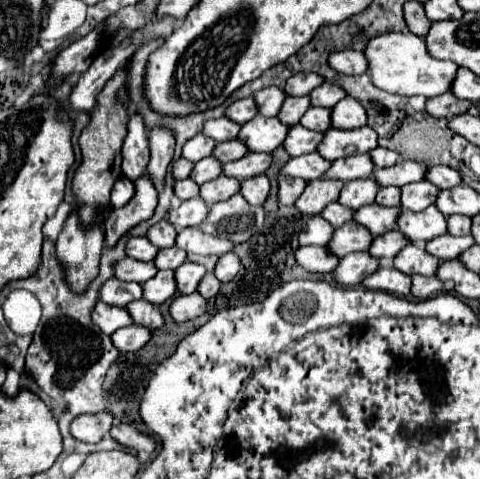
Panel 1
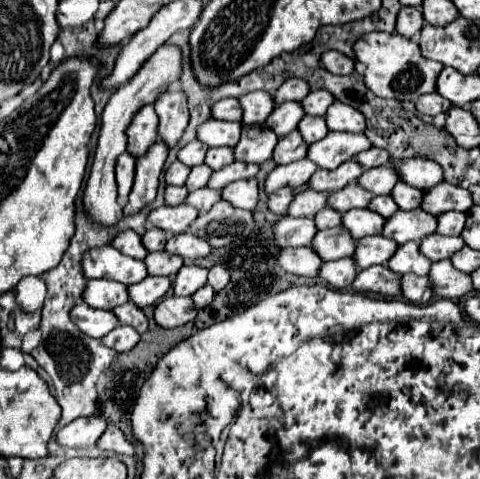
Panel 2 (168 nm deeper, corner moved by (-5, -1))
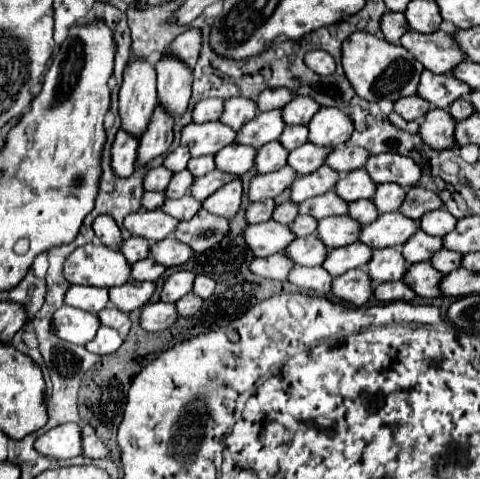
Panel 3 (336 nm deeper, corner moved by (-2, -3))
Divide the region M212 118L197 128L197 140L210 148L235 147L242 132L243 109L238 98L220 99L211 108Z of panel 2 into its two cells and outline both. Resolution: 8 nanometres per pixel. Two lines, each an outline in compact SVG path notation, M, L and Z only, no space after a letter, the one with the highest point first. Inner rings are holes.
M238 98L220 99L211 108L212 118L220 121L242 122L243 109Z
M209 118L197 128L197 140L210 148L235 147L242 132L242 122L220 121Z

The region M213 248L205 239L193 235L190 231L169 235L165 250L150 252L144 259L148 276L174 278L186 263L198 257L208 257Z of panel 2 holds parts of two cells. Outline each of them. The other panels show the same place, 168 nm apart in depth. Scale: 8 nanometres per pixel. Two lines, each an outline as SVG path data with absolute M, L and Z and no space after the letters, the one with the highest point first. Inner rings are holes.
M190 231L169 235L165 250L180 256L187 263L198 257L208 257L213 248L205 239L201 239L193 235Z
M166 250L150 252L144 259L148 276L165 276L174 278L174 275L186 265L186 260L171 254Z

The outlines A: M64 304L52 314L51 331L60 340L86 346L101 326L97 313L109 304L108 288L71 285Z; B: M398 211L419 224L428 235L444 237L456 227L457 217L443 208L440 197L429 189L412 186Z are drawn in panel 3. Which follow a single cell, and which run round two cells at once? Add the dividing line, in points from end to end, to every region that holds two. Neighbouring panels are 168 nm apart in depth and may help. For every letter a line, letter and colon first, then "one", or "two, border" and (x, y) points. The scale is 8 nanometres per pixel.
A: two, border (65, 305), (68, 304), (96, 315)
B: two, border (442, 208), (428, 210), (418, 220), (419, 223)

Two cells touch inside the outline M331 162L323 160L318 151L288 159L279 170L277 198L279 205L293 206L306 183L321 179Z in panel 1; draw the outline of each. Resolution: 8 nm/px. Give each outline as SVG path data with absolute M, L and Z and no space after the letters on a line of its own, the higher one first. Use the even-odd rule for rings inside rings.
M318 151L288 159L279 170L279 179L284 177L302 178L305 182L321 179L326 170L330 169L331 162L323 160Z
M284 177L278 181L277 198L279 205L293 206L306 187L302 178Z

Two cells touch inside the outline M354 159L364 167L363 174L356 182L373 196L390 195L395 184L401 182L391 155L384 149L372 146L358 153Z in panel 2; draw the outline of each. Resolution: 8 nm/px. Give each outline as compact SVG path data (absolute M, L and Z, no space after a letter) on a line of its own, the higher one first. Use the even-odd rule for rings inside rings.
M375 146L358 153L354 159L356 162L360 163L360 166L364 167L364 170L372 169L373 167L379 167L381 165L387 165L393 161L388 151Z
M390 163L363 170L363 174L356 179L356 182L373 196L383 196L390 195L395 184L401 182L401 178L396 174L396 166Z

